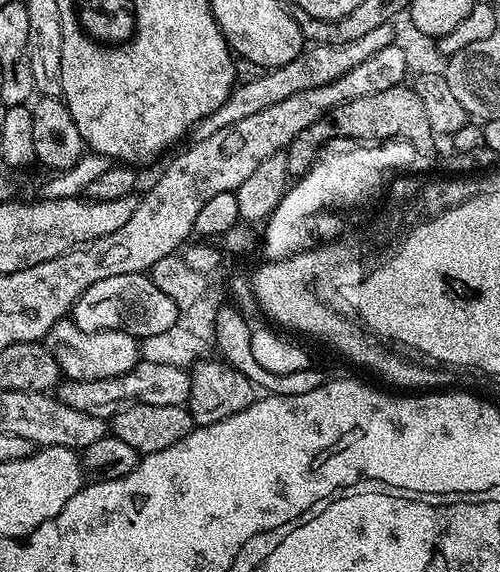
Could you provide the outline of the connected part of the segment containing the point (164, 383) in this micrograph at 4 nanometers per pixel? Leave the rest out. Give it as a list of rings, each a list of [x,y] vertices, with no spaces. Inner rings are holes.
[[[144,361],[137,363],[119,377],[103,377],[103,381],[65,379],[55,391],[57,398],[71,405],[71,409],[80,409],[83,413],[91,413],[91,417],[99,417],[106,421],[112,420],[115,413],[119,413],[124,407],[130,407],[133,403],[183,407],[188,404],[190,393],[191,377],[186,368],[155,365]]]

